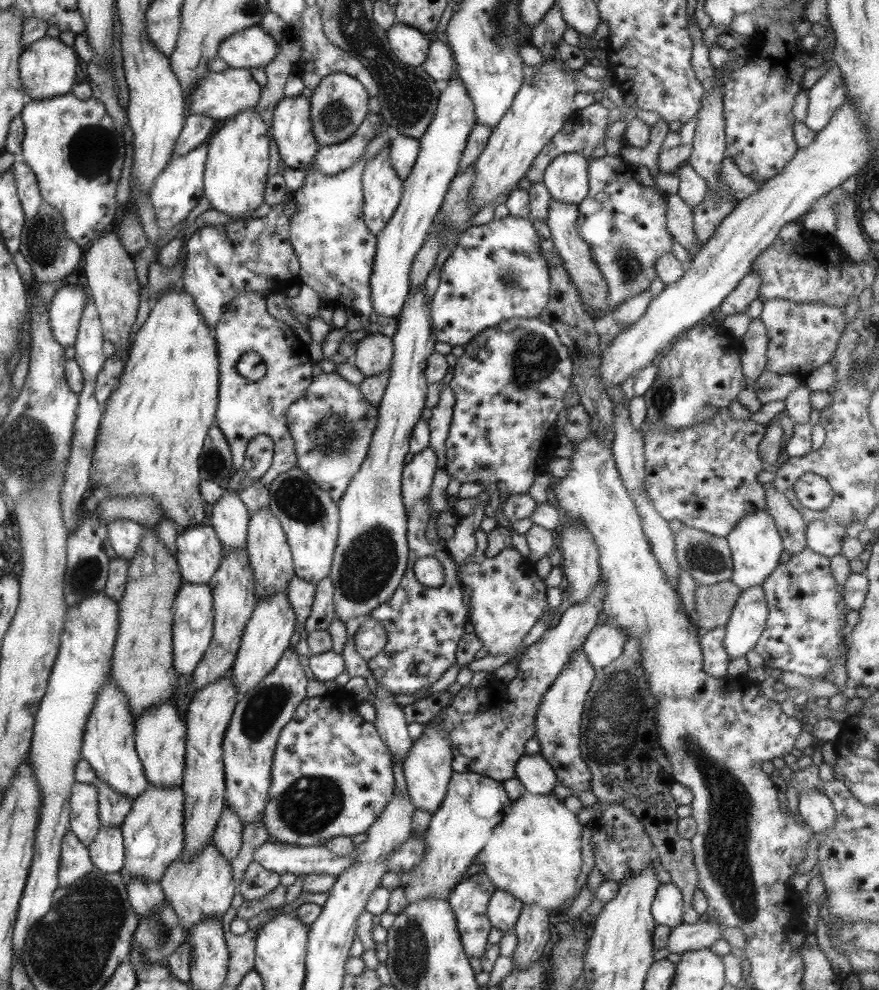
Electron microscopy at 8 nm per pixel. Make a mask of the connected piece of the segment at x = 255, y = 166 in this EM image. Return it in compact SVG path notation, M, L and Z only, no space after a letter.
M244 110L231 118L224 119L223 125L207 140L208 151L203 173L203 194L210 208L227 216L230 222L247 219L263 202L263 189L268 176L267 129L256 110Z

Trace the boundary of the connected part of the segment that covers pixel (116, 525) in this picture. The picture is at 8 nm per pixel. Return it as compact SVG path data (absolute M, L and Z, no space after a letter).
M118 519L106 525L108 544L117 557L131 560L137 552L137 547L143 535L143 528L131 520Z

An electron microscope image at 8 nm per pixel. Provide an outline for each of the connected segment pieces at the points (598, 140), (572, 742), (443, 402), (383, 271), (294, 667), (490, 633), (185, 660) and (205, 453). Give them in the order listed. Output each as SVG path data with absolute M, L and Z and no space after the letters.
M605 102L593 103L585 108L573 109L572 114L565 122L565 127L559 132L553 135L553 138L548 142L547 146L544 146L539 154L532 160L529 170L526 172L526 178L529 183L542 182L543 173L548 162L551 162L552 158L559 156L560 154L569 154L576 152L582 154L585 158L590 158L591 152L598 146L603 146L605 142L605 126L607 126L607 113L609 105Z
M582 647L574 650L565 667L567 668L555 676L554 681L542 694L536 706L534 737L538 740L538 753L553 769L557 784L567 786L573 791L571 795L578 798L580 792L589 792L590 774L579 752L579 737L581 736L579 729L584 700L594 680L594 669L587 662Z
M447 384L441 386L439 401L431 409L431 416L427 421L430 428L429 448L435 453L436 467L445 468L445 439L449 432L451 416L455 405L454 395Z
M449 79L441 85L436 109L426 131L420 136L418 153L409 174L402 181L401 200L392 217L378 232L374 252L374 264L370 268L368 287L372 311L391 321L400 313L410 289L409 271L412 258L421 248L428 230L442 205L452 178L456 175L458 160L469 130L475 122L471 99L465 87L457 79Z
M288 648L283 651L275 669L259 685L248 690L247 694L244 694L243 698L235 703L222 740L222 763L225 777L224 804L235 813L242 826L248 822L260 822L262 820L262 814L268 801L271 763L279 732L291 720L297 705L306 698L306 684L307 677L303 673L298 658Z
M480 528L473 533L475 552L462 566L457 566L456 577L461 589L471 590L469 629L481 640L483 650L489 656L507 654L512 658L510 661L515 661L523 650L520 648L523 636L548 608L545 601L547 586L535 574L534 563L510 545L491 558L485 557L486 536Z
M183 582L176 592L173 601L171 623L171 648L173 669L177 675L192 674L199 659L207 650L213 628L212 594L205 584Z
M211 426L197 458L200 480L224 484L233 472L227 441L217 427Z

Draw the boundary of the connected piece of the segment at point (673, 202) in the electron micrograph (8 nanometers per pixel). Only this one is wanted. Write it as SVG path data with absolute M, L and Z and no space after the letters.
M677 194L667 195L665 209L665 227L673 241L687 251L698 252L700 244L694 238L691 209Z

